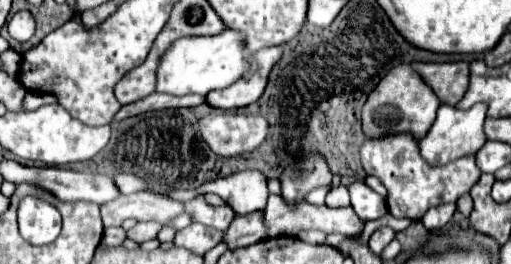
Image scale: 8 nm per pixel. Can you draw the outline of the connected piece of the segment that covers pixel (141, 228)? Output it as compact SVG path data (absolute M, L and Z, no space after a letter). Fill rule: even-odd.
M138 222L132 230L128 230L128 238L142 244L146 240L154 240L160 230L162 230L162 224L158 222Z

